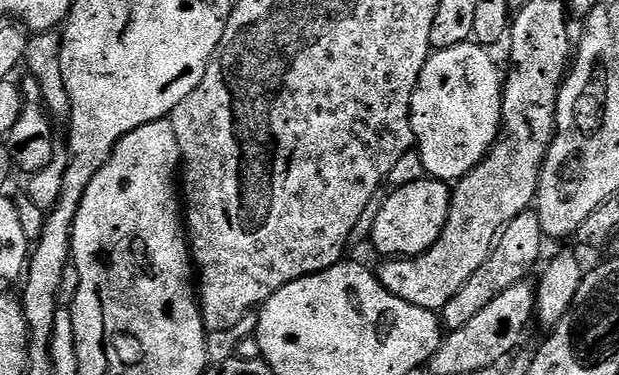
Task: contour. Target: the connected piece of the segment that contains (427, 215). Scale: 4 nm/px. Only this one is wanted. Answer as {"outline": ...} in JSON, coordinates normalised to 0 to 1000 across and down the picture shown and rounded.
{"outline":[[[682,469],[672,485],[645,496],[619,541],[611,541],[599,592],[599,645],[619,683],[669,683],[685,677],[712,629],[719,587],[725,587],[730,499],[721,483]]]}

